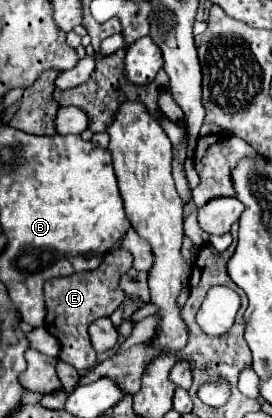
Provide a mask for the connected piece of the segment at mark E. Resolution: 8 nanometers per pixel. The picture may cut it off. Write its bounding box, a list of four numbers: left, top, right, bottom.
[45,247,131,371]

